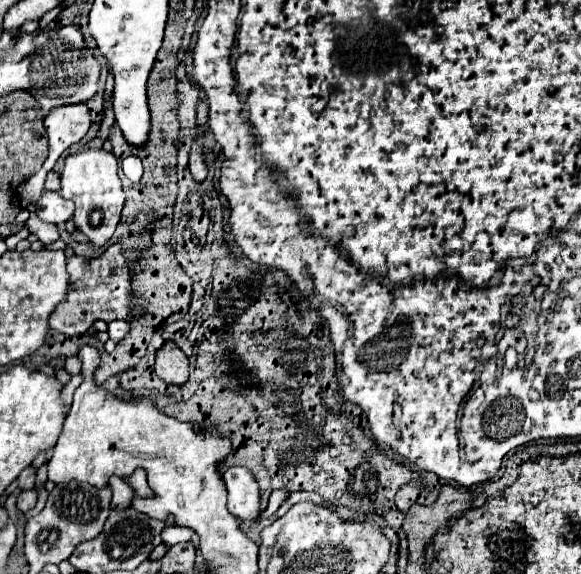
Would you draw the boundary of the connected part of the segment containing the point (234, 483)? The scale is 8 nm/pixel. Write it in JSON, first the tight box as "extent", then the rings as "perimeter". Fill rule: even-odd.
{"extent":[223,467,259,521],"perimeter":[[[229,467],[223,475],[229,499],[227,509],[241,521],[259,517],[259,485],[247,467]]]}

